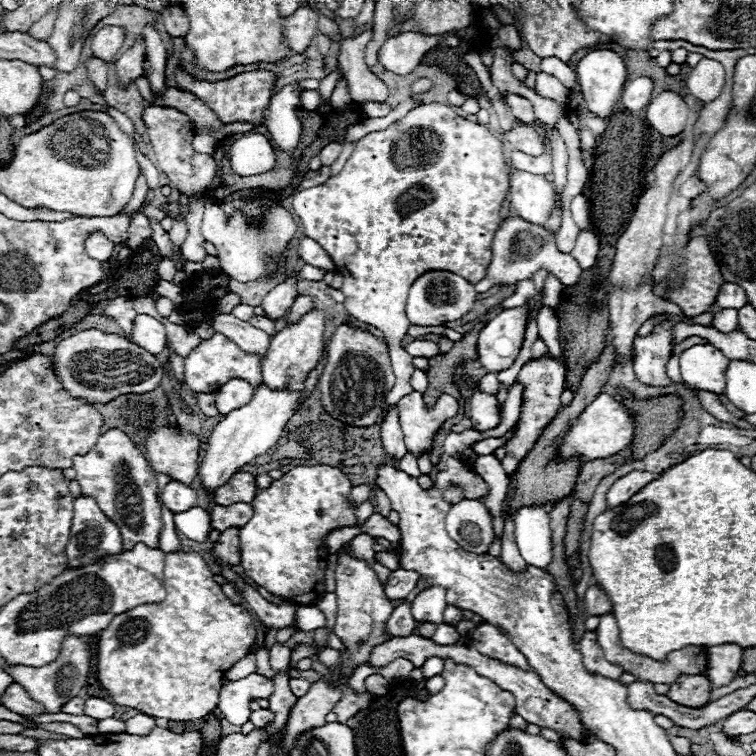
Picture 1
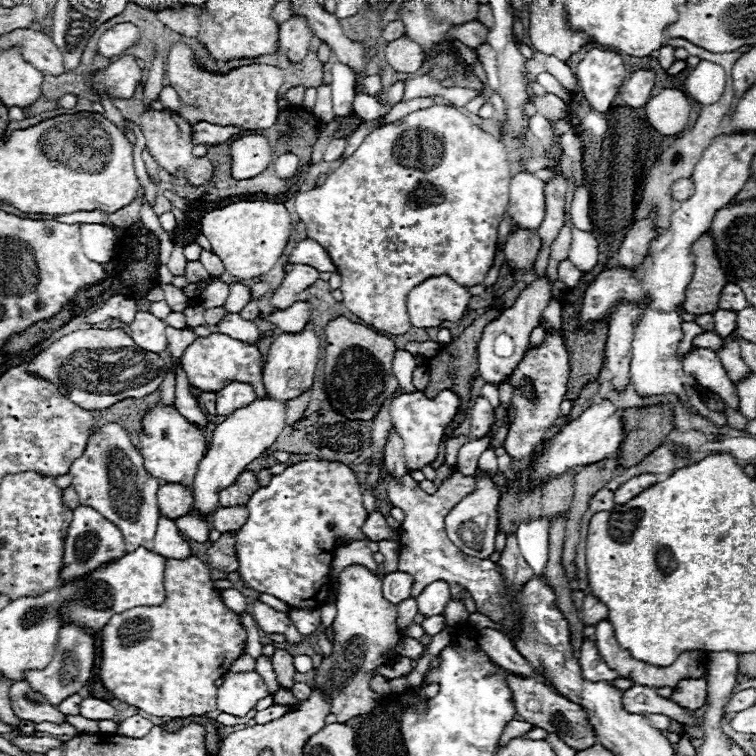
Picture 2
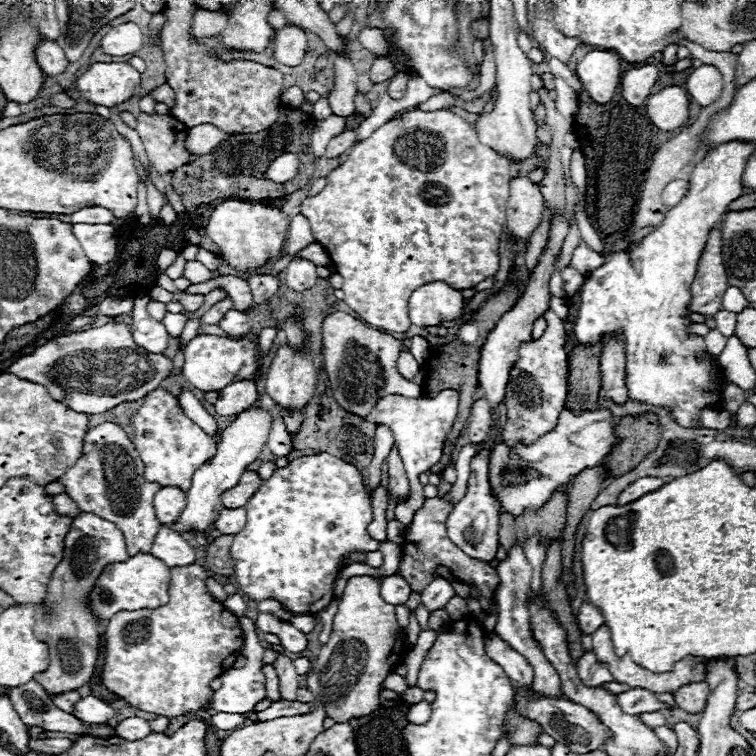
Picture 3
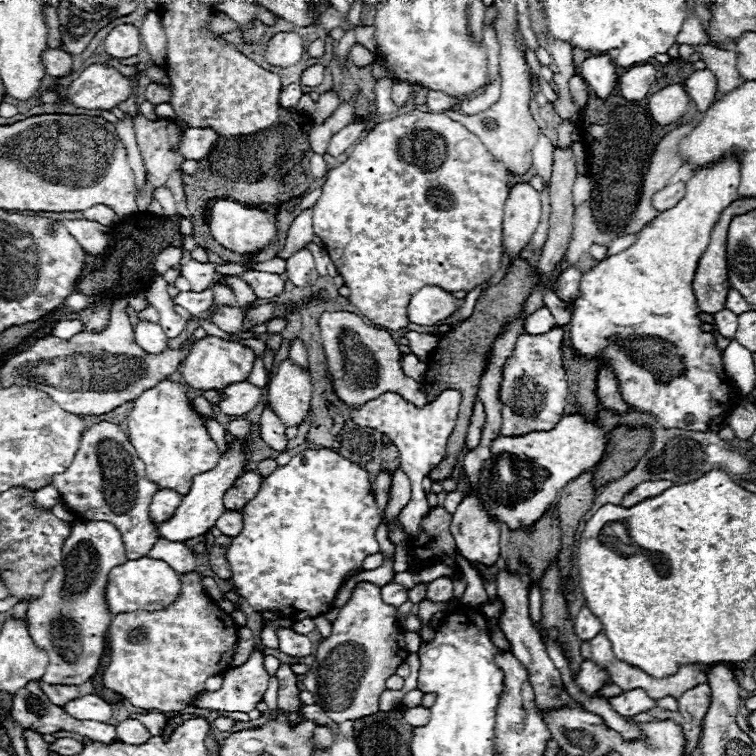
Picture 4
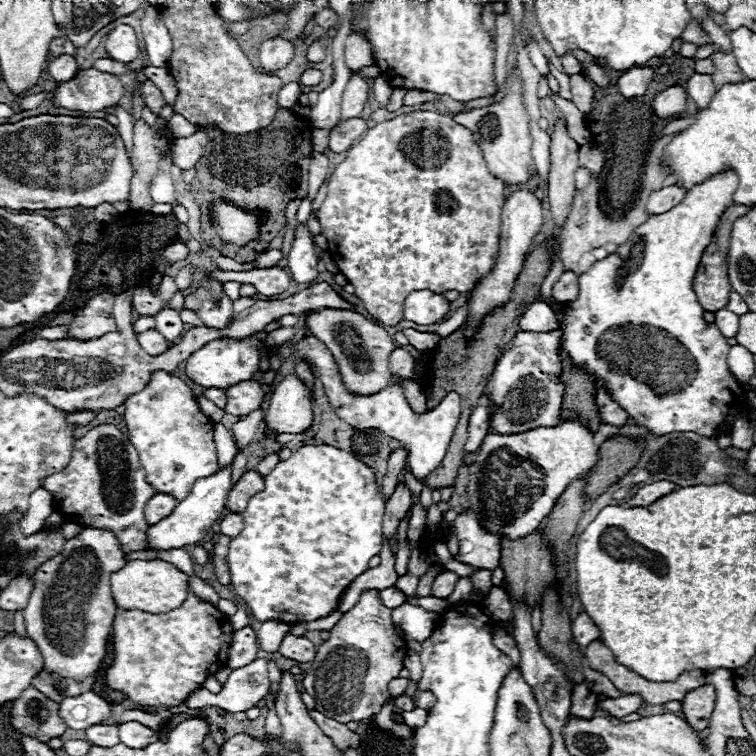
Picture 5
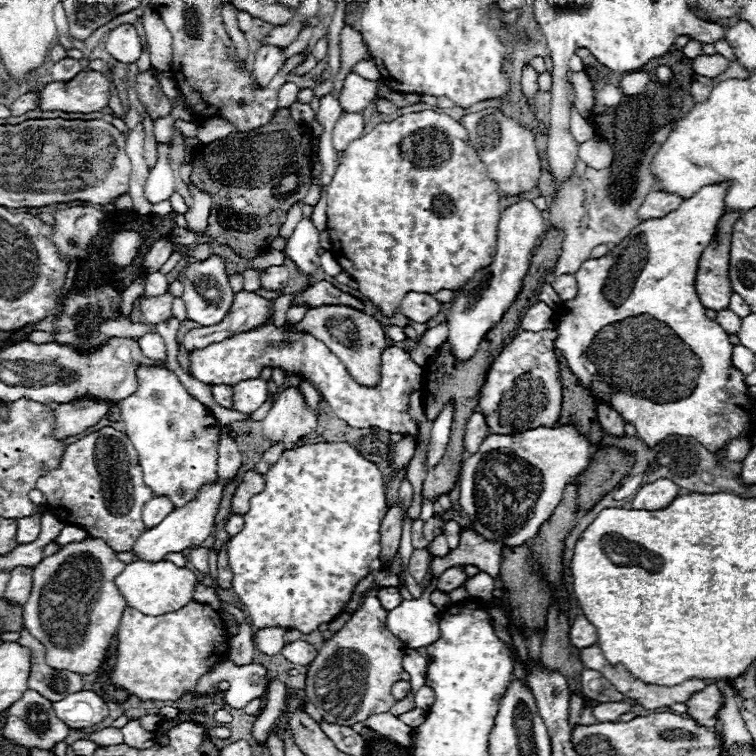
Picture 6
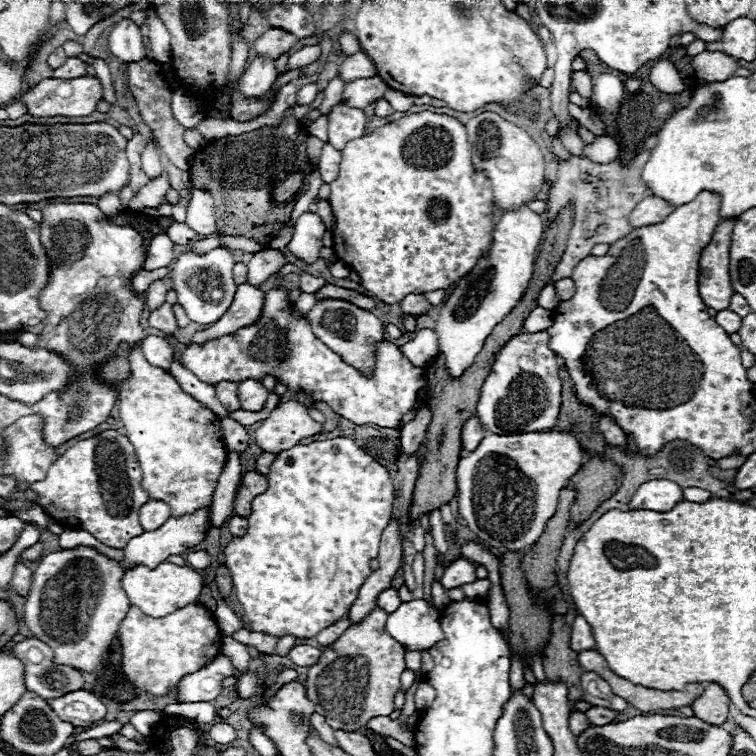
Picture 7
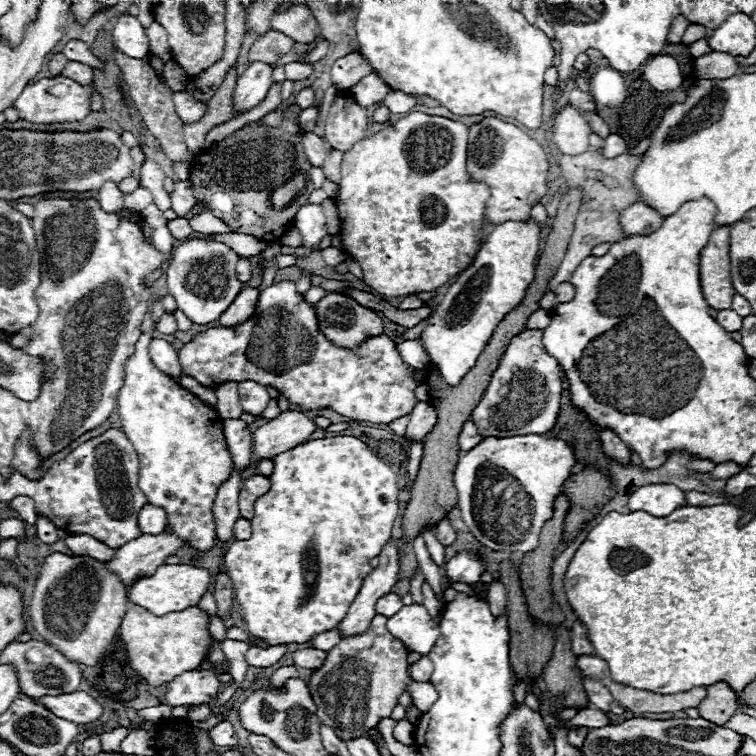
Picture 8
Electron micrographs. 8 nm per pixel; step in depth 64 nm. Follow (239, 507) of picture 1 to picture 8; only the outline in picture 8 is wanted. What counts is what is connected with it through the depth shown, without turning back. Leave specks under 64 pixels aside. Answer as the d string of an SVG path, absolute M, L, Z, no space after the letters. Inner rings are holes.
M238 518L238 522L234 522L234 538L236 540L250 538L250 532L252 532L252 528L250 528L250 522L246 518Z

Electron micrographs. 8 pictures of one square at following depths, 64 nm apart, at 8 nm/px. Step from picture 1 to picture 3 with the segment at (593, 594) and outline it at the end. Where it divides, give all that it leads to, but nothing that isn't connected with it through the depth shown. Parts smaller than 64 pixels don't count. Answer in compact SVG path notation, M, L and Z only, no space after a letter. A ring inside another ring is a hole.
M584 602L580 612L578 612L578 624L580 624L584 634L592 634L598 626L604 624L604 616L602 616L602 612L594 604Z

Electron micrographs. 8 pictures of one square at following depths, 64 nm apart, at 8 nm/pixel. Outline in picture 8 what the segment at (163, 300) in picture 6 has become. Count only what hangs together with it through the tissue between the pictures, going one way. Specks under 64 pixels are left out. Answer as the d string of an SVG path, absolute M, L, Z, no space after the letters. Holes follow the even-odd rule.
M164 312L164 314L160 316L160 320L156 322L156 330L158 330L158 332L162 332L162 334L174 334L174 332L178 332L176 318L174 318L172 314Z

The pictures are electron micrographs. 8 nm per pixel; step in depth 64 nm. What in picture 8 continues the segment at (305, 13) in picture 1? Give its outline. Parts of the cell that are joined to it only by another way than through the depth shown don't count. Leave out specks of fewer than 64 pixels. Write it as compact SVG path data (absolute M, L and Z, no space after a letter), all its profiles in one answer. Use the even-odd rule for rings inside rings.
M252 62L236 82L234 110L246 112L258 106L272 86L272 66L264 62Z

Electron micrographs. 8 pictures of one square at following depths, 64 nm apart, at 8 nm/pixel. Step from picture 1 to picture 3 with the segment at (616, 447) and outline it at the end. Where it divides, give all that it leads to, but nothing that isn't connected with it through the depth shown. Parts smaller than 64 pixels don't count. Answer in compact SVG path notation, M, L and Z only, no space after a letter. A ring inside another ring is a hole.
M564 408L558 426L538 438L532 446L520 444L508 448L506 444L498 444L490 458L490 486L502 508L514 516L524 508L540 508L560 484L570 482L584 468L600 464L610 454L616 442L614 426L614 416L606 408L594 412L586 410L580 416L574 416L574 412Z

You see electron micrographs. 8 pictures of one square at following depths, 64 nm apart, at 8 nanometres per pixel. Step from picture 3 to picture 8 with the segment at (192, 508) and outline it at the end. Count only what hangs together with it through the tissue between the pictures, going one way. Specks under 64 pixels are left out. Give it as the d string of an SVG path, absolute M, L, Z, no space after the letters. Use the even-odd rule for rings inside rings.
M166 526L162 534L142 534L126 546L120 546L116 550L116 558L108 562L108 568L114 570L126 586L142 574L154 574L156 568L182 546L186 546L186 542Z

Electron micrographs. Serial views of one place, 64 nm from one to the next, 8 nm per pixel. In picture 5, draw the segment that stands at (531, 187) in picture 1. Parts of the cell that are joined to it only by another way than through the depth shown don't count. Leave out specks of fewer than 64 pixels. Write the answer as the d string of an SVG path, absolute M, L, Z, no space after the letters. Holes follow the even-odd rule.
M524 188L520 190L514 190L504 208L502 208L502 226L500 226L500 254L498 254L498 262L494 266L492 272L488 272L488 276L476 284L476 288L468 294L472 296L472 304L470 304L470 316L466 320L466 324L470 322L470 328L478 328L478 320L490 312L492 308L496 306L502 306L508 298L510 298L510 292L512 292L512 286L514 286L514 280L516 276L520 274L522 270L522 262L526 258L526 252L532 244L532 238L540 232L542 228L542 202L536 198L534 192L528 192Z

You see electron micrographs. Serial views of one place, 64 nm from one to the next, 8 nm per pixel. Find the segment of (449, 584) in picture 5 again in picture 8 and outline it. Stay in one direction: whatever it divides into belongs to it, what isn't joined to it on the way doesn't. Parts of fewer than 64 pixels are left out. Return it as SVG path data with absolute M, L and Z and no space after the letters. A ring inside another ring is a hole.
M460 552L446 564L446 580L452 582L464 582L474 584L480 580L482 570L486 570L486 564L482 568L480 556L476 552Z

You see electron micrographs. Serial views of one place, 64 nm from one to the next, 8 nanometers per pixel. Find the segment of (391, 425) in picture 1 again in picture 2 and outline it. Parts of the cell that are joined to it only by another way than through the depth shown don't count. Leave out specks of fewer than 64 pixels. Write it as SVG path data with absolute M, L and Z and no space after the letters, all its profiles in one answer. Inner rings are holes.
M392 428L388 432L386 444L384 444L384 460L386 460L386 470L400 478L406 474L406 466L404 466L404 446L402 446L402 438L398 436L398 432Z

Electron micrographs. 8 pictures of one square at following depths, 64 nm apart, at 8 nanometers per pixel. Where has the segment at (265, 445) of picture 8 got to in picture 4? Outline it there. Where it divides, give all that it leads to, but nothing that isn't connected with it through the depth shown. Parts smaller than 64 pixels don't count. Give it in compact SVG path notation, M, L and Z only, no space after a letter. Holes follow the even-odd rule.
M290 358L282 360L270 374L268 402L286 426L298 426L310 410L312 376Z

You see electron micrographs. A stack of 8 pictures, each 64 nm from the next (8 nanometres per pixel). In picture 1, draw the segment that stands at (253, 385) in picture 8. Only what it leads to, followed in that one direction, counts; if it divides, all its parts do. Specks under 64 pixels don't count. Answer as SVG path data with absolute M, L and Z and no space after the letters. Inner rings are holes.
M232 378L222 388L216 390L216 408L220 414L228 414L230 410L236 410L246 402L250 402L252 394L254 388L250 382L242 378Z

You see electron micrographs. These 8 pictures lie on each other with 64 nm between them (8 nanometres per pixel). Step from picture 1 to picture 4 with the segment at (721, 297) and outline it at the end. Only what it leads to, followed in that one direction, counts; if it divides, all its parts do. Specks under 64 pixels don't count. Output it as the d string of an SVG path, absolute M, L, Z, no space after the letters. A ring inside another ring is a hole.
M730 288L728 290L728 296L726 296L726 304L724 304L726 310L734 310L734 314L742 314L746 310L750 310L748 302L742 298L742 294L738 294L738 290Z

